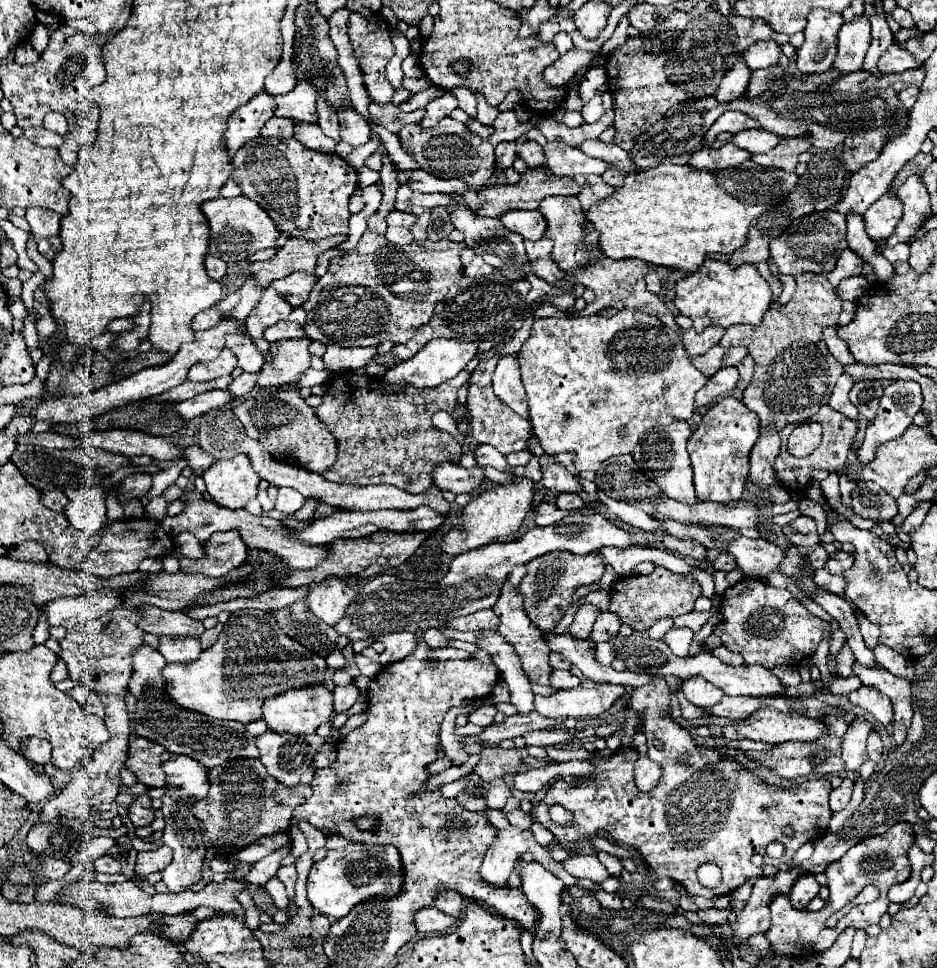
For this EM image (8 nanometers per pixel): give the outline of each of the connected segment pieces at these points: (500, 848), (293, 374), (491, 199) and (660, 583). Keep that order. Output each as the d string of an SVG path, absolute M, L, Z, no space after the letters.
M507 827L503 831L497 833L497 839L495 843L487 849L487 855L483 859L483 865L481 865L481 875L487 883L491 885L497 885L497 887L503 887L507 885L507 879L513 871L513 865L517 861L519 855L527 853L527 851L533 851L537 861L547 867L547 871L551 873L561 873L563 875L563 883L567 887L571 885L577 885L577 878L573 875L569 875L561 863L555 863L549 853L545 851L545 847L541 847L533 833L531 831L525 831L525 829L517 829L517 827Z
M281 339L277 341L277 351L273 357L273 365L263 365L259 373L259 387L275 389L275 387L293 387L299 377L309 369L309 343L311 339Z
M535 167L535 169L527 169L521 179L527 179L527 185L517 183L517 185L509 185L509 183L489 183L485 187L479 189L479 197L485 199L485 205L481 211L477 211L477 215L481 217L499 217L503 211L511 211L511 209L537 209L539 203L549 197L549 195L579 195L581 185L573 179L573 177L555 177L555 175L547 175L545 167Z
M655 565L651 575L629 575L617 579L609 593L609 611L617 613L621 623L627 623L633 631L647 631L655 621L663 617L679 617L683 613L691 613L695 599L701 595L701 587L693 575L675 575L661 565Z

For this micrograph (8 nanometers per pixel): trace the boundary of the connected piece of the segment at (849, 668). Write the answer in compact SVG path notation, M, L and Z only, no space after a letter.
M845 645L841 649L841 653L837 655L837 671L839 671L839 677L851 677L853 675L853 651Z

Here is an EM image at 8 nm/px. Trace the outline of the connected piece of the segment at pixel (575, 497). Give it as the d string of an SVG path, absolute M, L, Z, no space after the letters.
M559 493L555 503L563 511L573 511L573 509L581 509L585 501L583 501L583 495L581 493Z

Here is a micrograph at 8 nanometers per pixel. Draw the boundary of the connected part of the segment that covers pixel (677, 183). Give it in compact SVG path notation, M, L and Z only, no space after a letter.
M659 165L647 171L627 173L625 185L615 189L607 199L585 209L585 219L599 231L599 249L611 259L643 259L661 267L697 271L707 253L727 253L743 247L751 221L785 199L799 181L797 173L783 169L763 169L757 165L741 165L721 171L699 171L691 165Z

